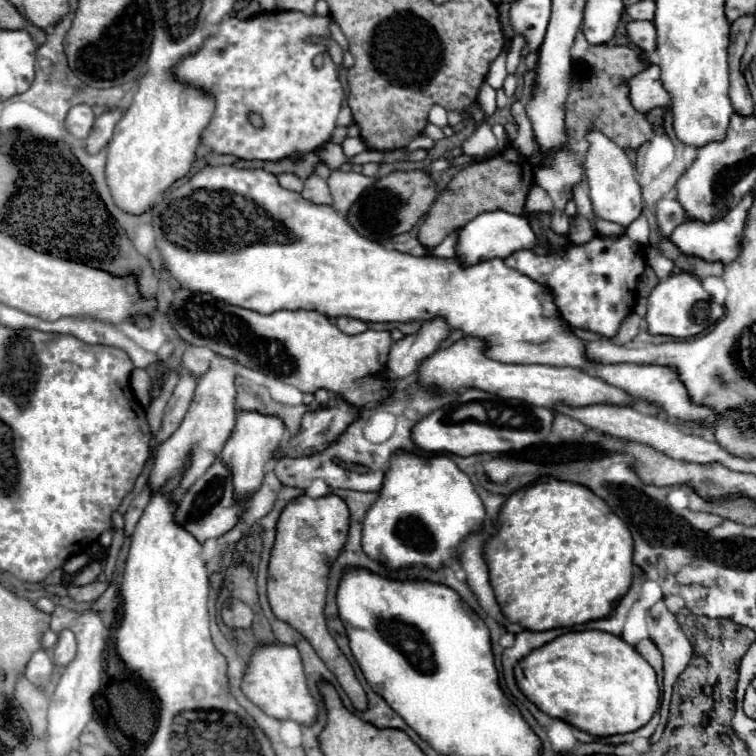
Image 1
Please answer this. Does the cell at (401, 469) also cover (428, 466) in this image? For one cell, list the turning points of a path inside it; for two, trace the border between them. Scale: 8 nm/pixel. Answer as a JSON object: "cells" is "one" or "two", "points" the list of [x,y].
{"cells":"one","points":[[415,469]]}

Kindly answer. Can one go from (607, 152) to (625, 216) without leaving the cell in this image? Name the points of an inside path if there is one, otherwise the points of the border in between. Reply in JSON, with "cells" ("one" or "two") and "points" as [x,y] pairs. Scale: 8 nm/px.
{"cells":"one","points":[[608,196]]}

